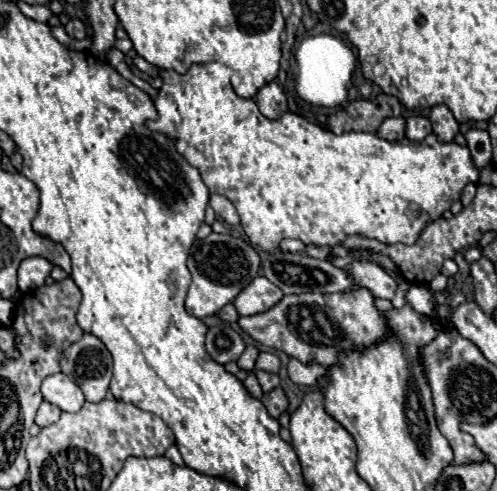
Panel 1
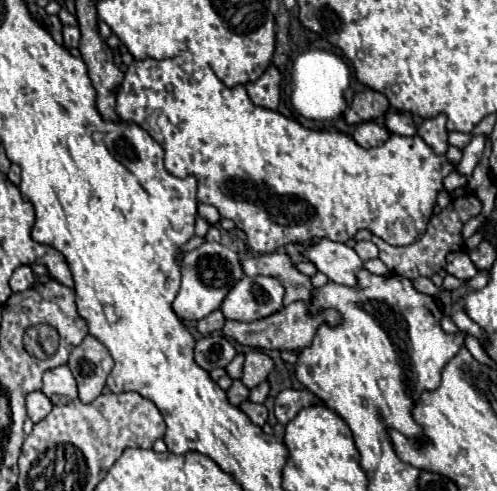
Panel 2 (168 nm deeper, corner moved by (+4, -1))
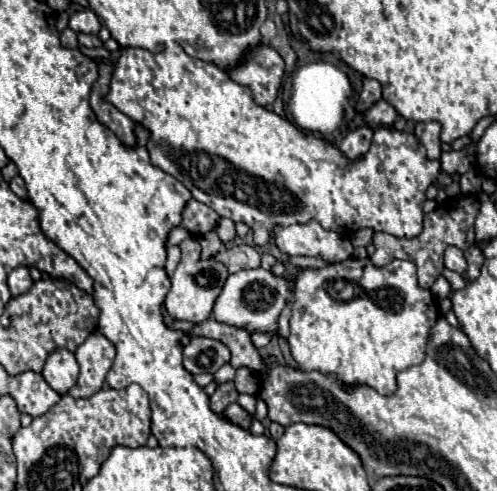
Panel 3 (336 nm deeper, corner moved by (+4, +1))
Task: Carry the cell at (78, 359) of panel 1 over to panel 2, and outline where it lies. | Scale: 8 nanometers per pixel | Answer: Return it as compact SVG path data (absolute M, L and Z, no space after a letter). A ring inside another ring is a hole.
M86 336L84 342L72 350L68 366L78 382L78 398L82 402L92 402L102 394L114 360L98 338Z

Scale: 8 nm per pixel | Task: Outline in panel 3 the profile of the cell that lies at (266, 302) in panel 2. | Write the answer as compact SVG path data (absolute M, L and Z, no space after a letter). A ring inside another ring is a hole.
M264 268L240 270L240 272L228 276L228 282L224 284L224 288L220 292L220 298L214 304L212 316L218 322L246 328L250 332L276 330L278 328L278 316L284 310L288 296L290 296L290 284L284 276L276 276Z

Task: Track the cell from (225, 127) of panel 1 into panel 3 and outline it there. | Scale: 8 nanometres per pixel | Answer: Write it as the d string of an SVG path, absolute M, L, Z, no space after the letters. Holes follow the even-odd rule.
M168 44L160 54L124 48L106 98L132 122L150 130L148 150L154 166L180 180L198 202L214 208L222 218L244 222L252 230L256 246L270 242L274 226L308 224L310 220L318 220L322 228L346 238L360 228L372 228L396 238L414 238L422 232L422 206L428 186L438 180L440 160L428 160L422 142L410 132L376 128L370 150L356 160L348 160L338 146L302 134L276 112L256 104L248 86L236 84L218 66L188 56L178 44Z

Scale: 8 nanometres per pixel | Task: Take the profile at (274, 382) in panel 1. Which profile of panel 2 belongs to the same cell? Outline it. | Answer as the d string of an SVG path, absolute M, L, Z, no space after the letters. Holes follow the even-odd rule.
M264 382L264 384L260 384L260 386L256 386L256 388L250 390L248 400L256 402L256 404L262 404L268 398L268 392L270 392L270 386L268 386L268 382Z

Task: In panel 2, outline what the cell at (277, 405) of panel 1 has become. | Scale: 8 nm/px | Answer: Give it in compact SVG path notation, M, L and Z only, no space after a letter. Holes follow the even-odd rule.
M246 400L246 402L240 404L238 408L240 408L256 426L262 426L262 424L266 422L266 418L268 418L268 410L264 408L264 404L254 404L254 402Z

